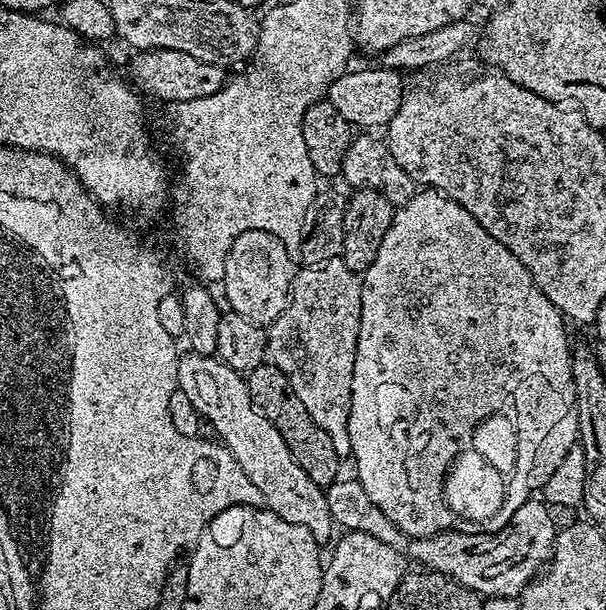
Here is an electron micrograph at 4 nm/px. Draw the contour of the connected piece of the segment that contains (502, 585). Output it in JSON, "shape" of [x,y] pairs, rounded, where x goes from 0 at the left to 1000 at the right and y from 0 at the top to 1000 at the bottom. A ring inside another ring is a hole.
{"shape":[[[870,821],[845,839],[832,857],[833,875],[820,875],[820,882],[767,882],[767,954],[774,961],[794,961],[807,974],[840,974],[873,941],[873,921],[860,921],[860,915],[893,915],[899,895],[913,895],[916,861],[898,821]]]}

